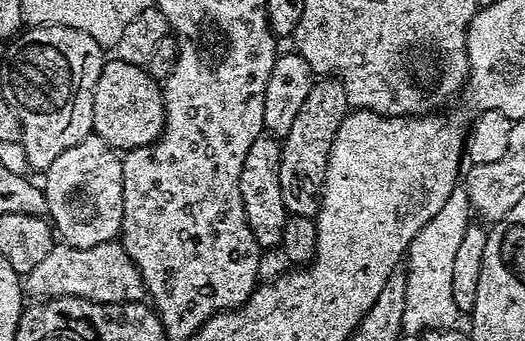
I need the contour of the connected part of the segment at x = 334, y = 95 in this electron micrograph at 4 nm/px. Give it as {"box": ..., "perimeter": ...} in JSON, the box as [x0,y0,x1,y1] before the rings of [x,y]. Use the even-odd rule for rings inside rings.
{"box":[279,79,348,218],"perimeter":[[[334,79],[316,80],[311,86],[309,95],[305,95],[305,103],[301,103],[301,111],[297,111],[297,116],[293,118],[293,127],[289,127],[286,137],[281,141],[281,163],[279,164],[281,199],[285,199],[285,207],[290,216],[314,218],[318,214],[319,199],[325,183],[325,167],[329,163],[329,151],[333,147],[337,127],[341,127],[348,112],[347,96],[340,81]]]}

